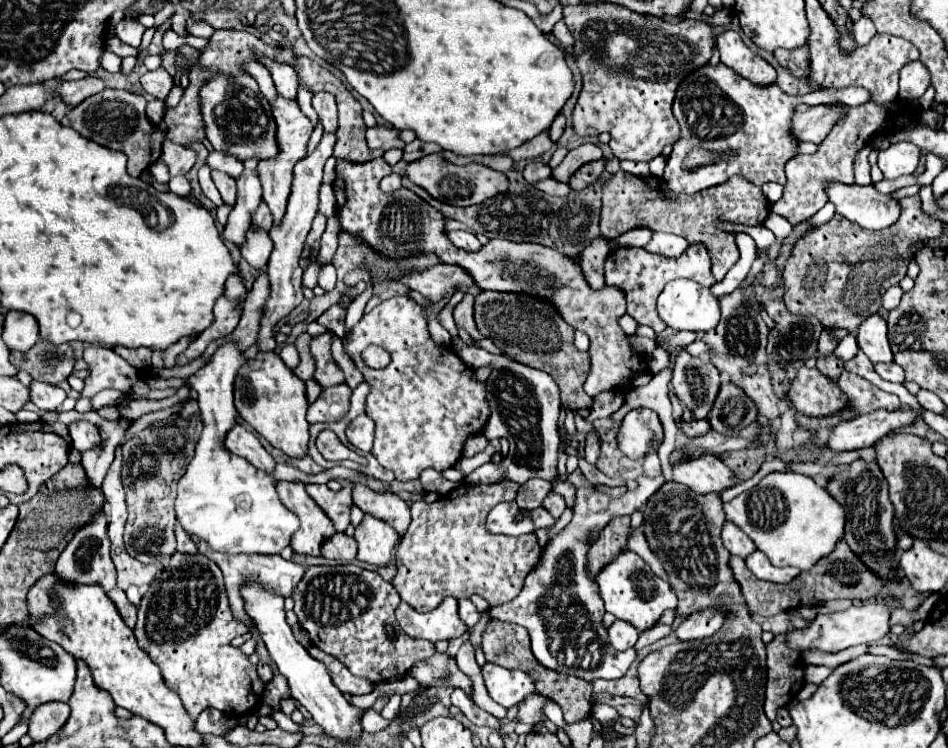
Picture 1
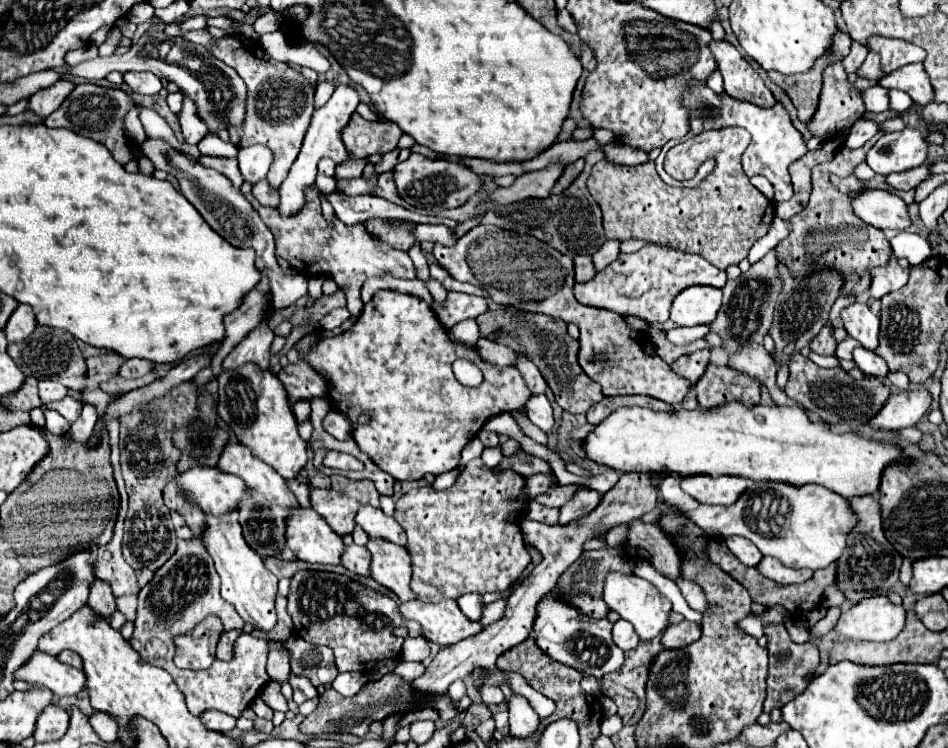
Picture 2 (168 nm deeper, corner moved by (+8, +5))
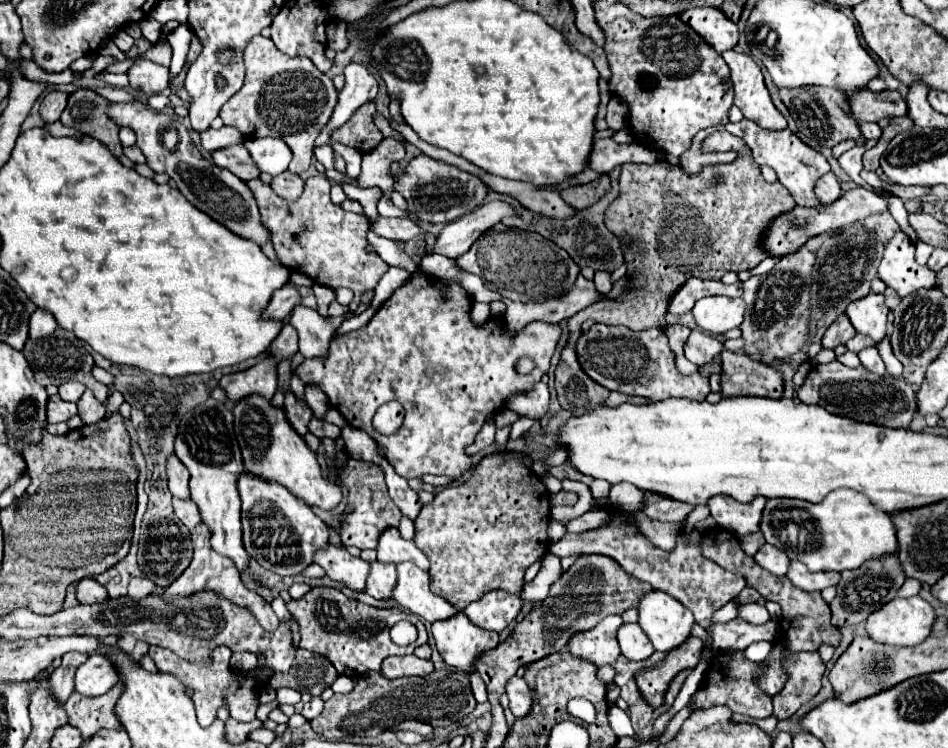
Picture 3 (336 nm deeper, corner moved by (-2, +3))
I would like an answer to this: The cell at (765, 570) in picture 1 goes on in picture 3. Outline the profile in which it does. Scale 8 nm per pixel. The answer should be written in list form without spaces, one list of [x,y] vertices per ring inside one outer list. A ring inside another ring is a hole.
[[[790,561],[786,577],[802,591],[822,591],[840,581],[840,573],[812,573],[800,561]]]

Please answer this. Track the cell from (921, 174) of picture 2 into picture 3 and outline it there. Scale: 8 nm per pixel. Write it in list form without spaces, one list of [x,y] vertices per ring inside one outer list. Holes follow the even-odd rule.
[[[856,187],[852,191],[846,191],[842,197],[838,197],[832,205],[826,207],[794,207],[790,213],[780,215],[768,229],[766,233],[766,241],[764,247],[770,255],[788,255],[798,251],[810,237],[826,233],[826,231],[834,231],[834,229],[842,229],[846,225],[852,225],[856,221],[864,221],[870,215],[882,213],[888,209],[888,199],[892,195],[886,191],[874,191],[874,189],[866,189],[866,187]]]

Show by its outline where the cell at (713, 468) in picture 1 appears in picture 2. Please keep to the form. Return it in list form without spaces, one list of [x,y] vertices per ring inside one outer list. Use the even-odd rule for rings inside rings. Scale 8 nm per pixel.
[[[698,475],[698,479],[680,479],[680,487],[692,499],[702,505],[734,505],[738,497],[748,489],[746,479],[710,479]]]

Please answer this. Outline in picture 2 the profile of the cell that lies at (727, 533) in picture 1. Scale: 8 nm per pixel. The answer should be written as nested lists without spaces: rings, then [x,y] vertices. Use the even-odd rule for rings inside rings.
[[[730,537],[730,539],[726,539],[726,543],[728,543],[730,551],[732,551],[744,565],[756,567],[756,565],[760,563],[762,553],[760,553],[758,547],[756,547],[754,543],[750,543],[748,539],[744,539],[744,537]]]

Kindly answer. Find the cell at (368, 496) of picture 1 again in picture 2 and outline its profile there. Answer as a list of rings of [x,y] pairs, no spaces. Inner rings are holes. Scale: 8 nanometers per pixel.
[[[362,507],[356,515],[356,523],[368,533],[370,539],[382,539],[406,547],[406,533],[396,523],[394,517],[384,515],[382,511],[374,511],[374,507]]]

